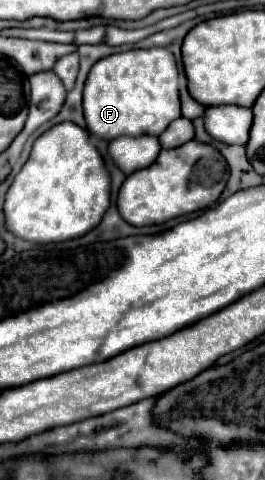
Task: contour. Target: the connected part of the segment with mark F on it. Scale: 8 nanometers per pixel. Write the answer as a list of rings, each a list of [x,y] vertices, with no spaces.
[[[167,48],[129,50],[95,62],[83,90],[83,114],[89,134],[115,140],[119,136],[159,136],[181,116],[179,74]]]

